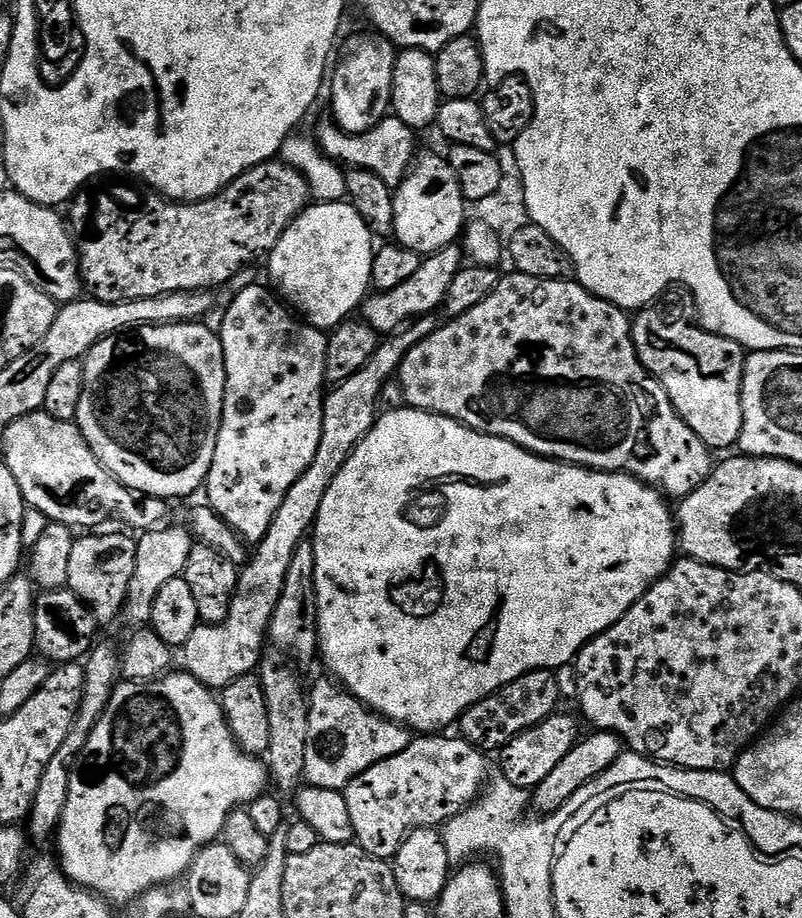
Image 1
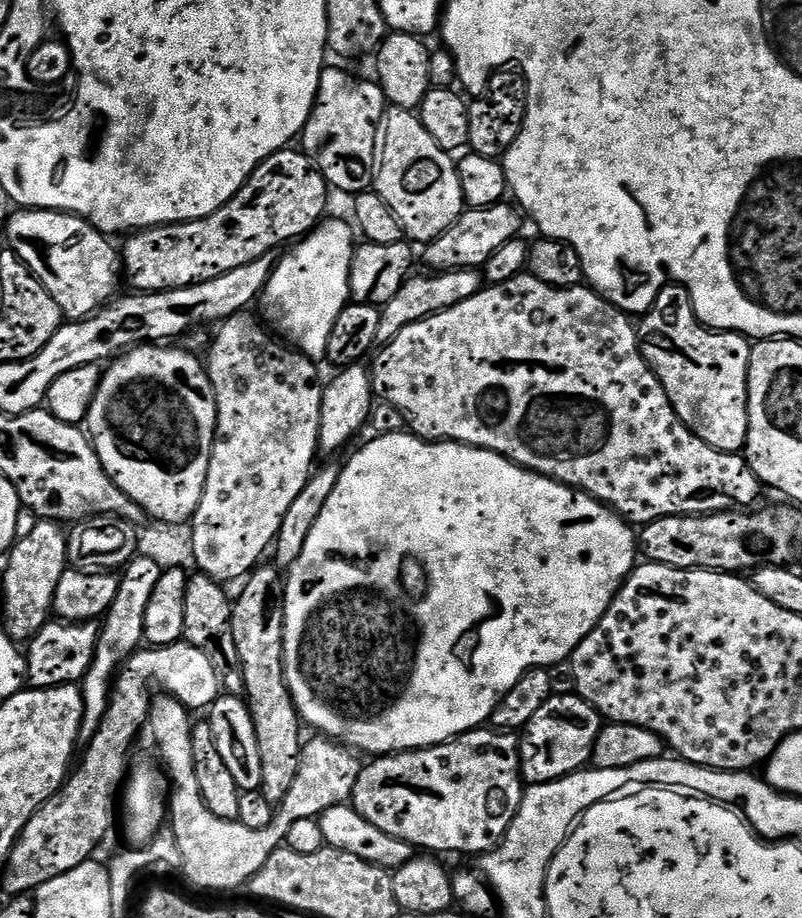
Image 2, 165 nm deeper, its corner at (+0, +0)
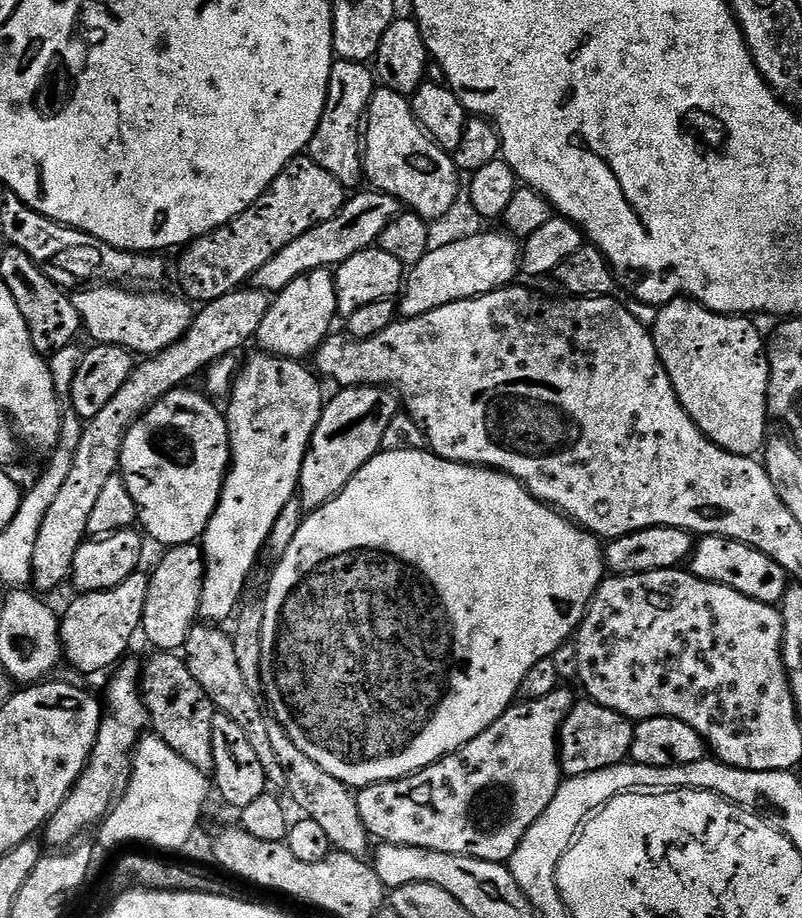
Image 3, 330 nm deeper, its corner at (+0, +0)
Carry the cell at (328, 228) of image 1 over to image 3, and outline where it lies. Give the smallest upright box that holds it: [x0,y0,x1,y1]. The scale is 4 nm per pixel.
[254,268,337,361]

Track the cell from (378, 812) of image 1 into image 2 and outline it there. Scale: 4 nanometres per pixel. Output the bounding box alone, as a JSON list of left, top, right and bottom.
[350,726,526,854]

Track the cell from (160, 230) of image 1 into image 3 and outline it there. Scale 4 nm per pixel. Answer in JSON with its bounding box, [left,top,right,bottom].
[179,154,346,302]

